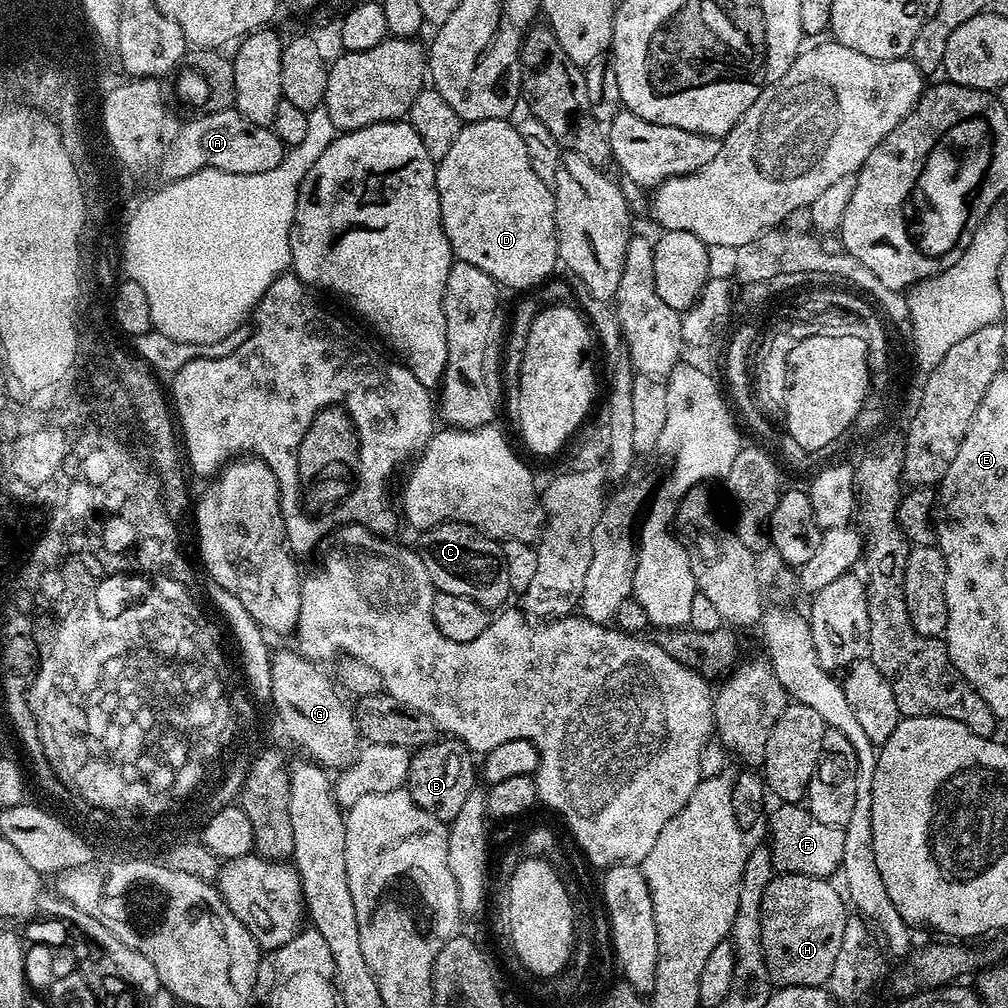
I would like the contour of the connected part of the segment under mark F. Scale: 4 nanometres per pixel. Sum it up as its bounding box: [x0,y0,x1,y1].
[766,802,846,878]

